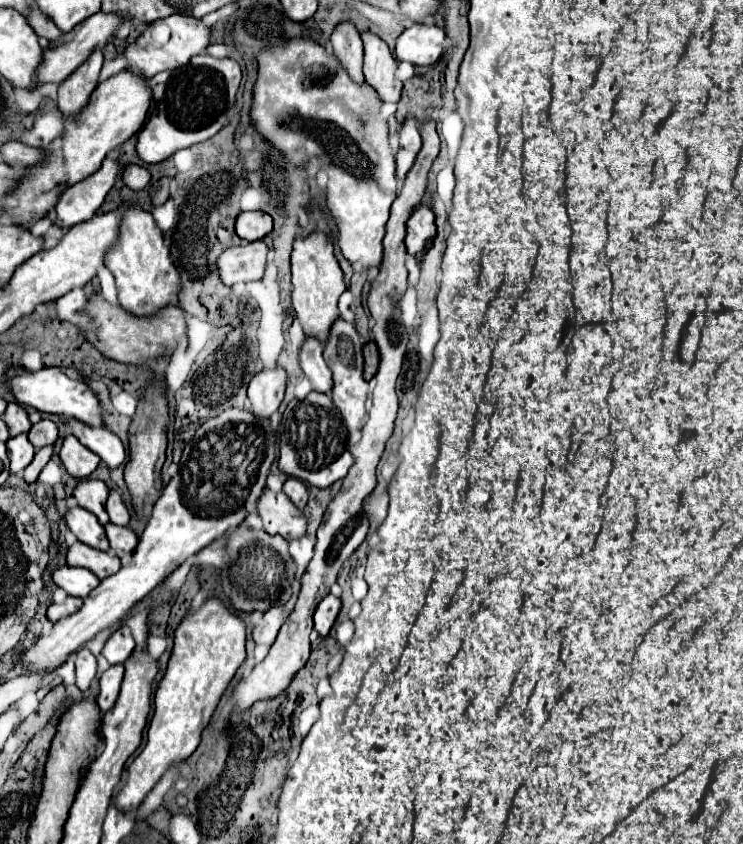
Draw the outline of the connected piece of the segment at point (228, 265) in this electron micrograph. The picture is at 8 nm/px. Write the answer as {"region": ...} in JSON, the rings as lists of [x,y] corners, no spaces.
{"region":[[[251,241],[245,245],[229,247],[217,257],[219,277],[225,285],[257,281],[265,273],[267,263],[267,245],[263,241]]]}

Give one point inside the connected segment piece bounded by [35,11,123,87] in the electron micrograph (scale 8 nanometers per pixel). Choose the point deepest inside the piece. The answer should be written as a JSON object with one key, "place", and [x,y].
{"place":[62,57]}

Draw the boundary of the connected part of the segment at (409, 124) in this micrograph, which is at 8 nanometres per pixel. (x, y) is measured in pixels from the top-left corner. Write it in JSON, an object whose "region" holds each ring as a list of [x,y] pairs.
{"region":[[[407,119],[399,131],[399,137],[401,137],[401,145],[397,151],[397,179],[403,181],[421,149],[419,123],[415,119]]]}

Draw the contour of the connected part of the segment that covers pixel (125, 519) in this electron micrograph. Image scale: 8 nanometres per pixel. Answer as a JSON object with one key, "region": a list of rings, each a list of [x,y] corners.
{"region":[[[109,491],[109,497],[105,501],[105,511],[109,515],[109,519],[115,523],[115,525],[121,525],[125,527],[129,523],[129,511],[121,499],[121,495],[117,491]]]}

